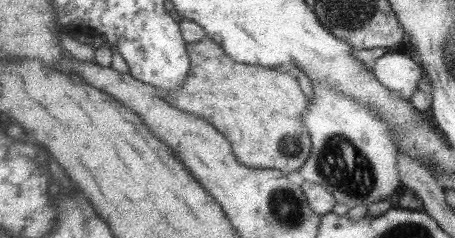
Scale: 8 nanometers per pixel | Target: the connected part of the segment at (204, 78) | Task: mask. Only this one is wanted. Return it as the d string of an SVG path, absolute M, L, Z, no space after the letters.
M206 37L197 43L188 43L188 49L192 59L190 75L187 85L168 92L165 99L183 109L191 115L197 115L201 119L211 121L233 145L235 155L243 166L252 169L275 169L281 171L283 176L292 171L298 171L306 163L310 155L312 143L310 134L302 121L302 113L308 107L309 100L299 90L299 85L292 72L278 72L275 67L251 67L239 63L220 46L215 40Z

